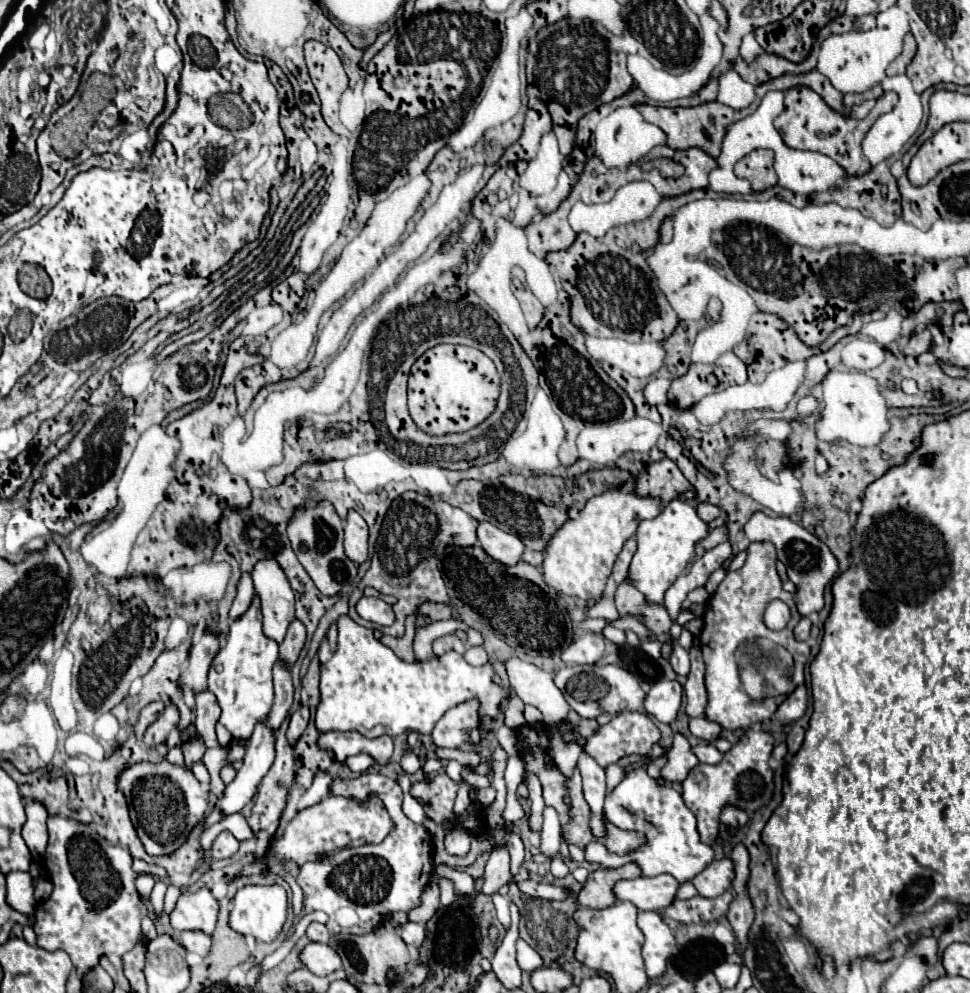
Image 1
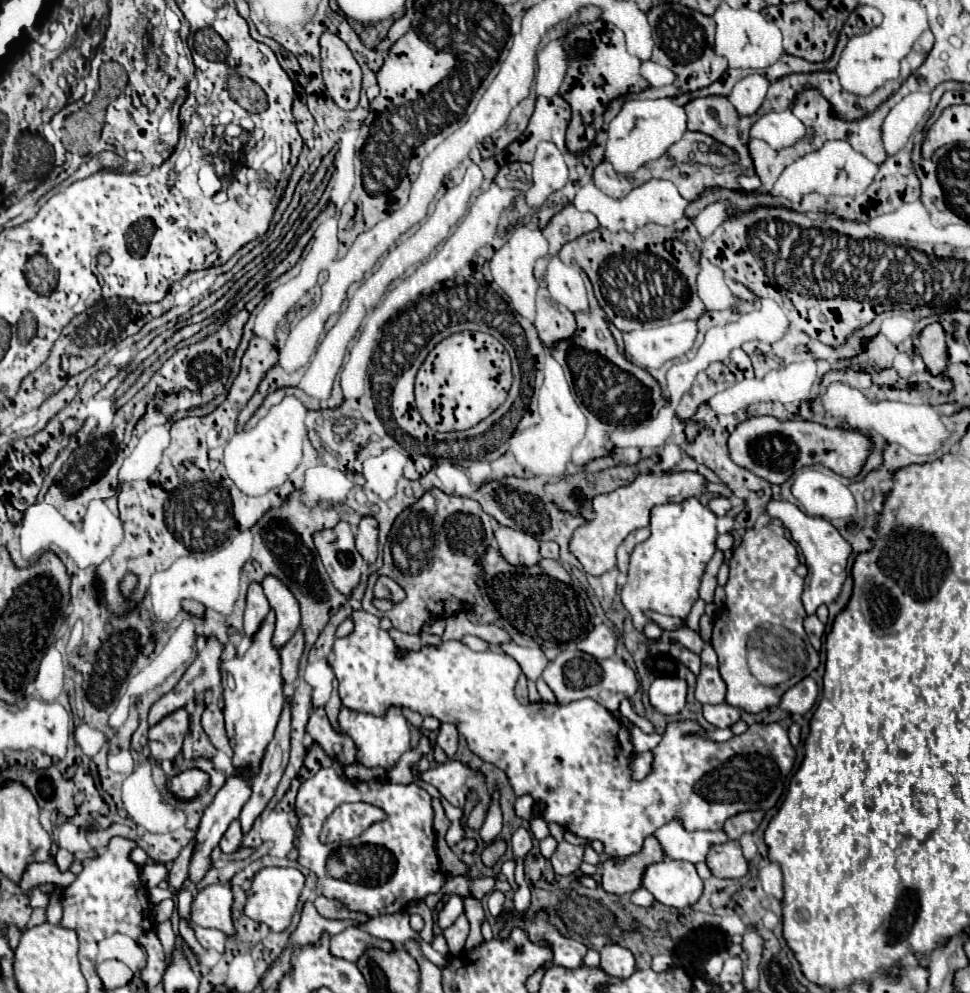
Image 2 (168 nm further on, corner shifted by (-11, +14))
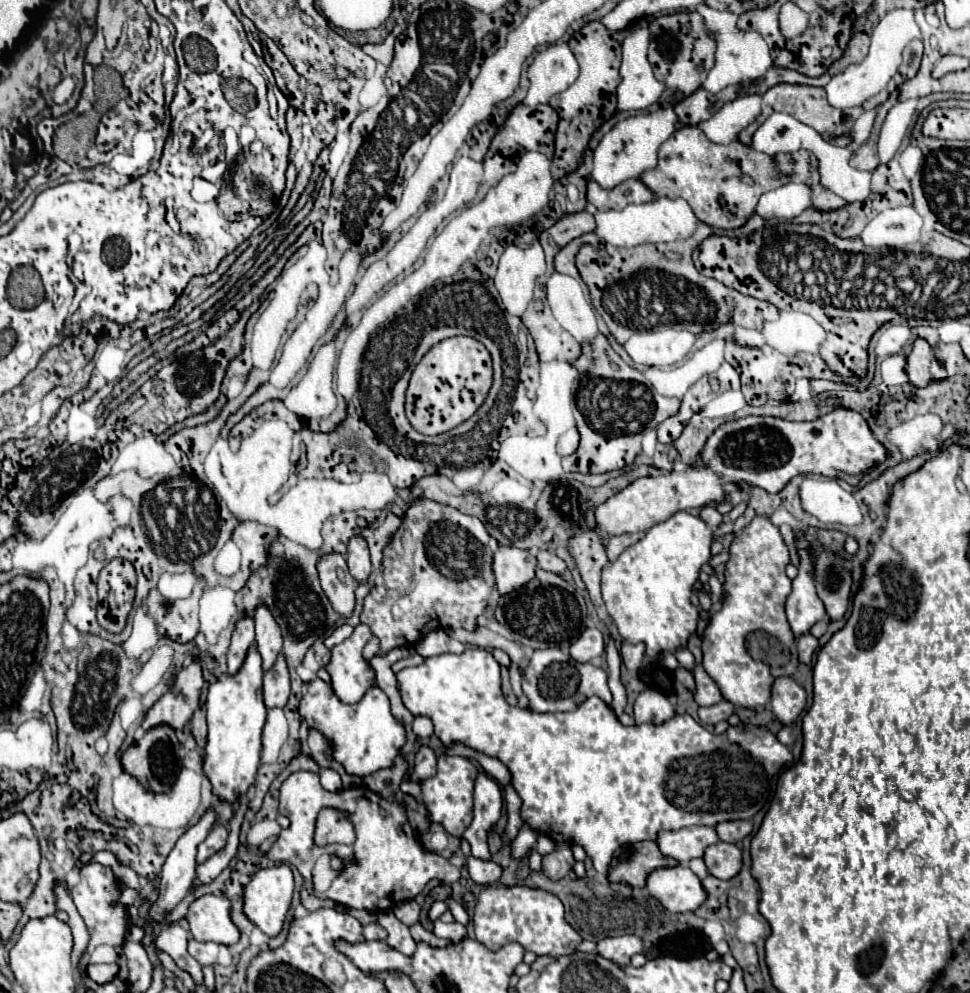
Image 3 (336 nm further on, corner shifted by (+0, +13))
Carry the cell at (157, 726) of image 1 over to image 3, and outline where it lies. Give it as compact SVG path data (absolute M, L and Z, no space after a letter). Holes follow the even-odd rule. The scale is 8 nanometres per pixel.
M161 725L155 727L153 731L147 731L143 739L135 741L123 755L121 755L121 767L125 773L135 777L147 791L153 793L165 793L173 787L181 767L183 767L183 757L181 757L181 743L177 741L177 735L171 727Z

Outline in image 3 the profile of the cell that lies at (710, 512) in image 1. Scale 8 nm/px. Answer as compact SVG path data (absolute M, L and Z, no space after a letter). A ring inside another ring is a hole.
M707 505L707 507L703 507L701 509L701 519L709 525L709 527L717 527L719 523L721 523L721 519L723 519L723 515L715 509L715 507L711 507L711 505Z

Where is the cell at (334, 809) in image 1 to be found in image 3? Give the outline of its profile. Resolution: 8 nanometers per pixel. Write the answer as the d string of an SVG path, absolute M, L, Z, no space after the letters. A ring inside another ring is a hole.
M323 809L317 819L315 829L315 843L329 845L329 843L353 843L355 831L349 817L335 809Z

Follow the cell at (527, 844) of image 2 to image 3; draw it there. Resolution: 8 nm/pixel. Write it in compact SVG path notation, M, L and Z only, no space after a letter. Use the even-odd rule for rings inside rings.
M473 855L467 859L467 869L469 869L469 877L477 885L491 885L491 883L499 881L499 877L501 877L501 867L497 863L491 860L484 861Z

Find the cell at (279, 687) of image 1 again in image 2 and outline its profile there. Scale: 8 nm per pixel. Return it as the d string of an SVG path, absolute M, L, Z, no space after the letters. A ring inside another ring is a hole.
M292 698L286 700L280 722L276 726L274 738L268 744L264 758L260 762L260 770L252 780L252 796L244 804L240 812L240 824L244 834L252 828L254 820L262 814L266 804L272 800L272 794L276 792L276 786L282 778L282 772L288 764L288 754L290 754L290 720L292 720Z

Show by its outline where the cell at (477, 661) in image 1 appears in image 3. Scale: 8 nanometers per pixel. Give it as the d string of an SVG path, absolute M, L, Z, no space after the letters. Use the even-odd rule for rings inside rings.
M443 629L431 631L415 649L421 657L433 657L439 653L463 653L465 645L453 637L449 637Z

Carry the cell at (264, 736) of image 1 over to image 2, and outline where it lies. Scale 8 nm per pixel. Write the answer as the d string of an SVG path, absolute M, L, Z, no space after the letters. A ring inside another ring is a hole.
M236 770L232 772L232 776L228 776L226 784L220 788L220 792L216 794L216 798L212 800L212 804L204 810L204 816L202 816L202 822L200 822L200 828L198 828L198 834L196 834L196 848L194 848L194 854L192 854L192 860L190 860L190 874L188 878L192 882L198 882L210 868L210 852L212 848L220 842L220 838L224 836L224 832L228 830L230 822L236 820L240 816L240 810L242 806L246 804L246 800L250 798L252 794L252 778L240 778L240 774L236 774Z

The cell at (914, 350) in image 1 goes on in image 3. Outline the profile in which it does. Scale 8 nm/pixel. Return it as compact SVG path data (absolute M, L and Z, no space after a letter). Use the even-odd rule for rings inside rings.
M917 339L913 343L911 353L907 355L907 375L913 387L927 387L931 383L929 365L933 361L933 351L925 339Z

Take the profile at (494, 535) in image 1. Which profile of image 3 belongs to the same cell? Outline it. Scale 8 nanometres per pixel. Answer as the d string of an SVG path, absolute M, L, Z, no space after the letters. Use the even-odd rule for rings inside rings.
M499 545L493 559L497 591L501 595L509 595L517 591L517 587L523 587L535 577L535 567L537 567L537 559L529 555L529 551Z

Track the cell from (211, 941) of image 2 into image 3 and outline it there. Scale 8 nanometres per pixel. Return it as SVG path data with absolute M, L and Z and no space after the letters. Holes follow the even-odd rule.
M195 939L189 941L189 953L201 963L201 965L215 965L217 955L219 955L219 945L217 943L199 943Z

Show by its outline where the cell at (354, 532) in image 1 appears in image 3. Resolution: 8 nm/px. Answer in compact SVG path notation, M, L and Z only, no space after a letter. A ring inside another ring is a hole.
M353 537L349 541L349 549L347 549L347 563L349 563L349 571L355 577L357 583L367 583L369 575L371 575L371 561L369 561L369 547L365 543L363 537Z

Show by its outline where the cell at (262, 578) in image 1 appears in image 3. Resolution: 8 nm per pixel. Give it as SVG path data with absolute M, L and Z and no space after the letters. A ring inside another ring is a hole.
M265 605L255 609L255 645L263 659L263 671L269 671L281 653L281 629Z

